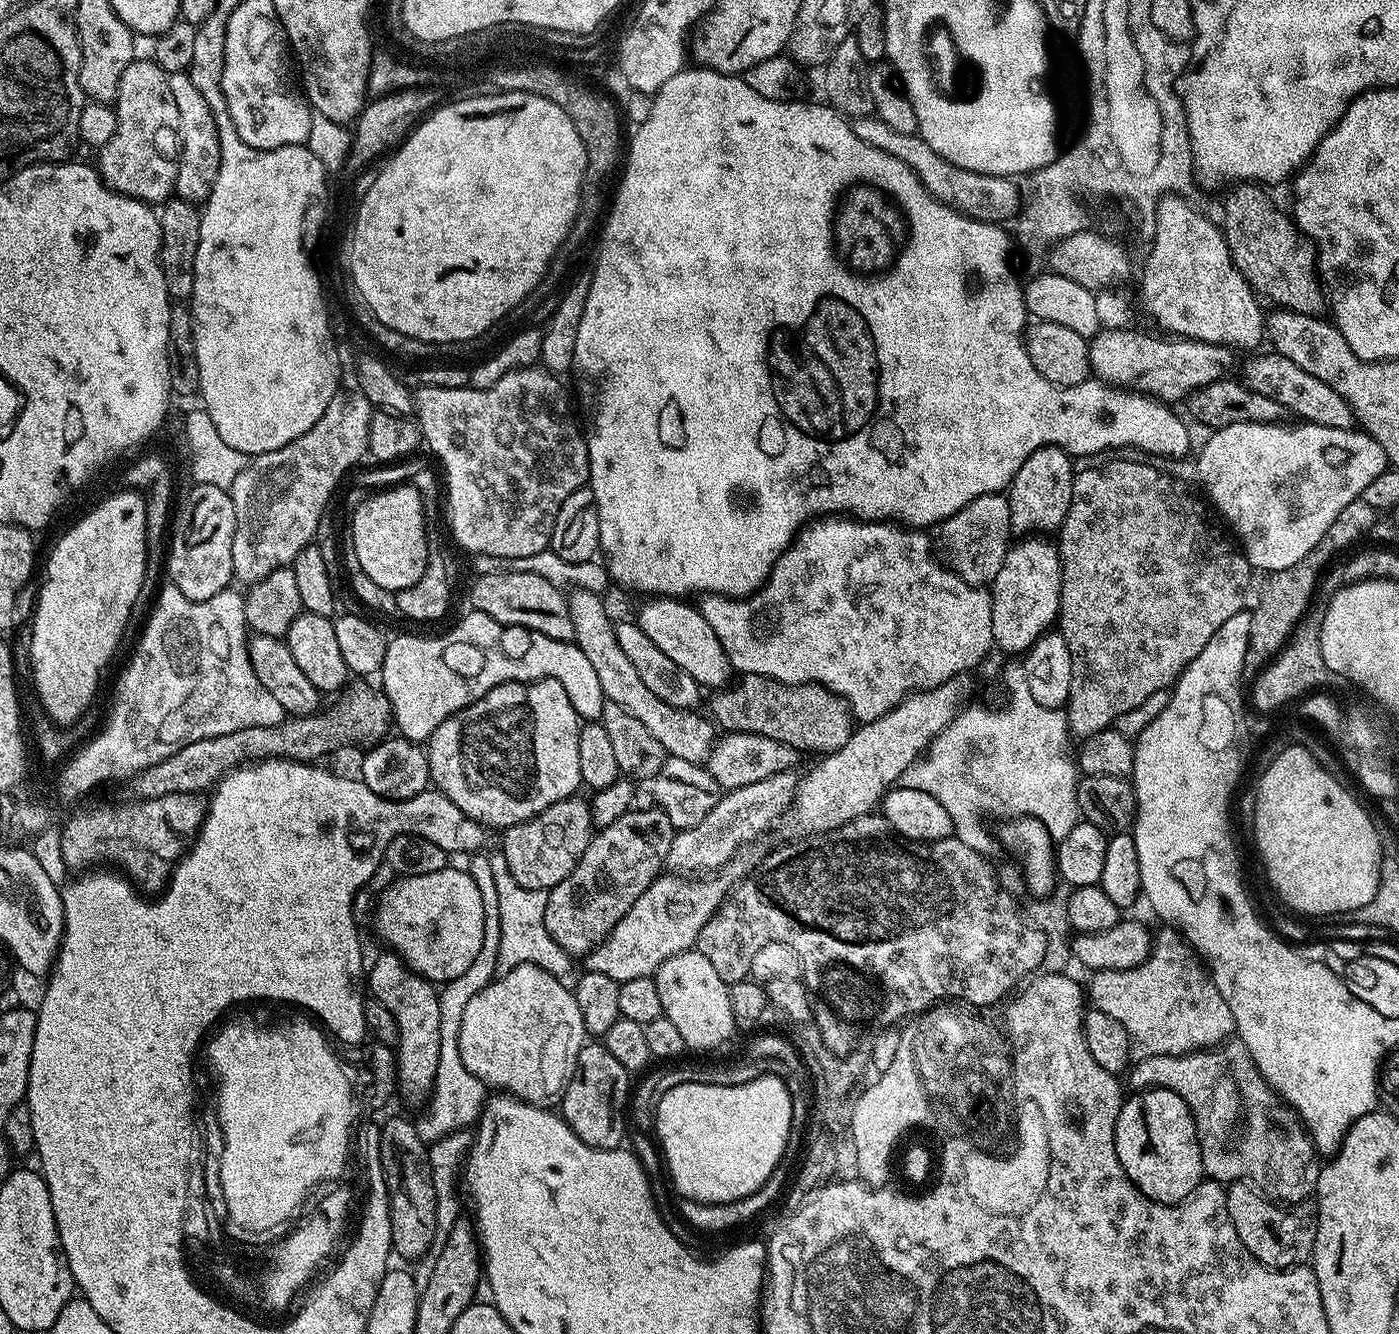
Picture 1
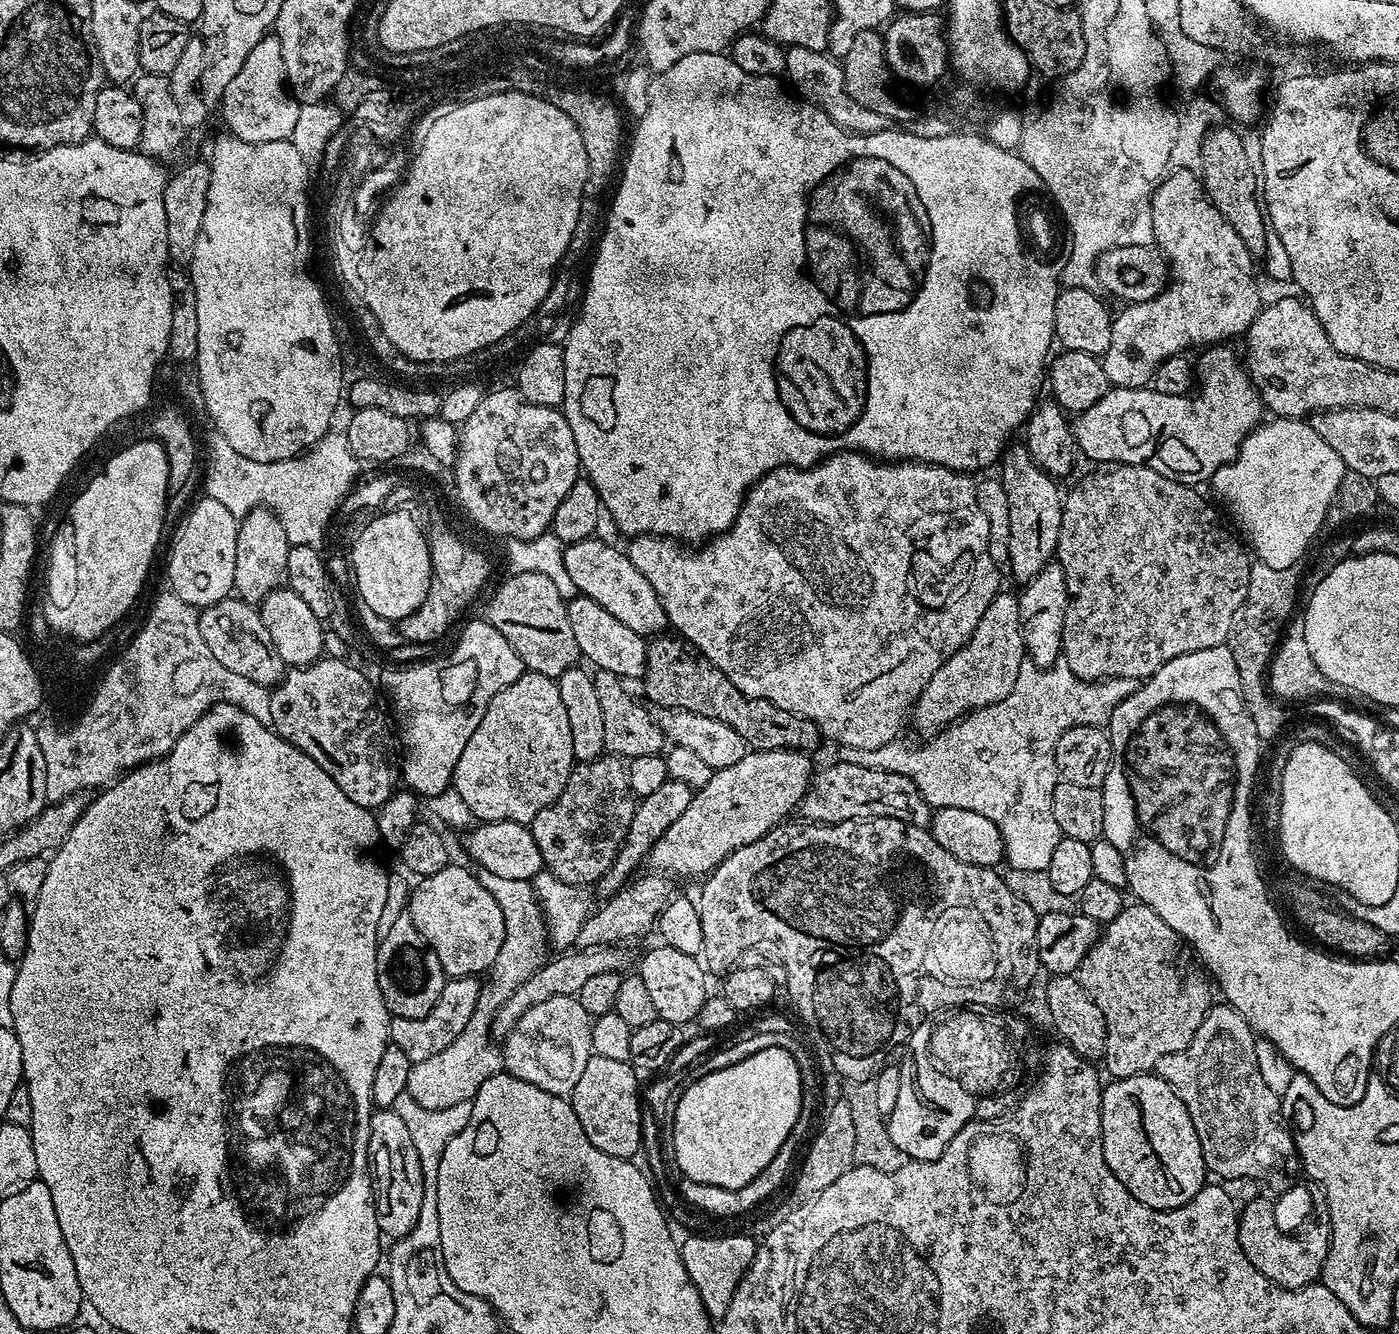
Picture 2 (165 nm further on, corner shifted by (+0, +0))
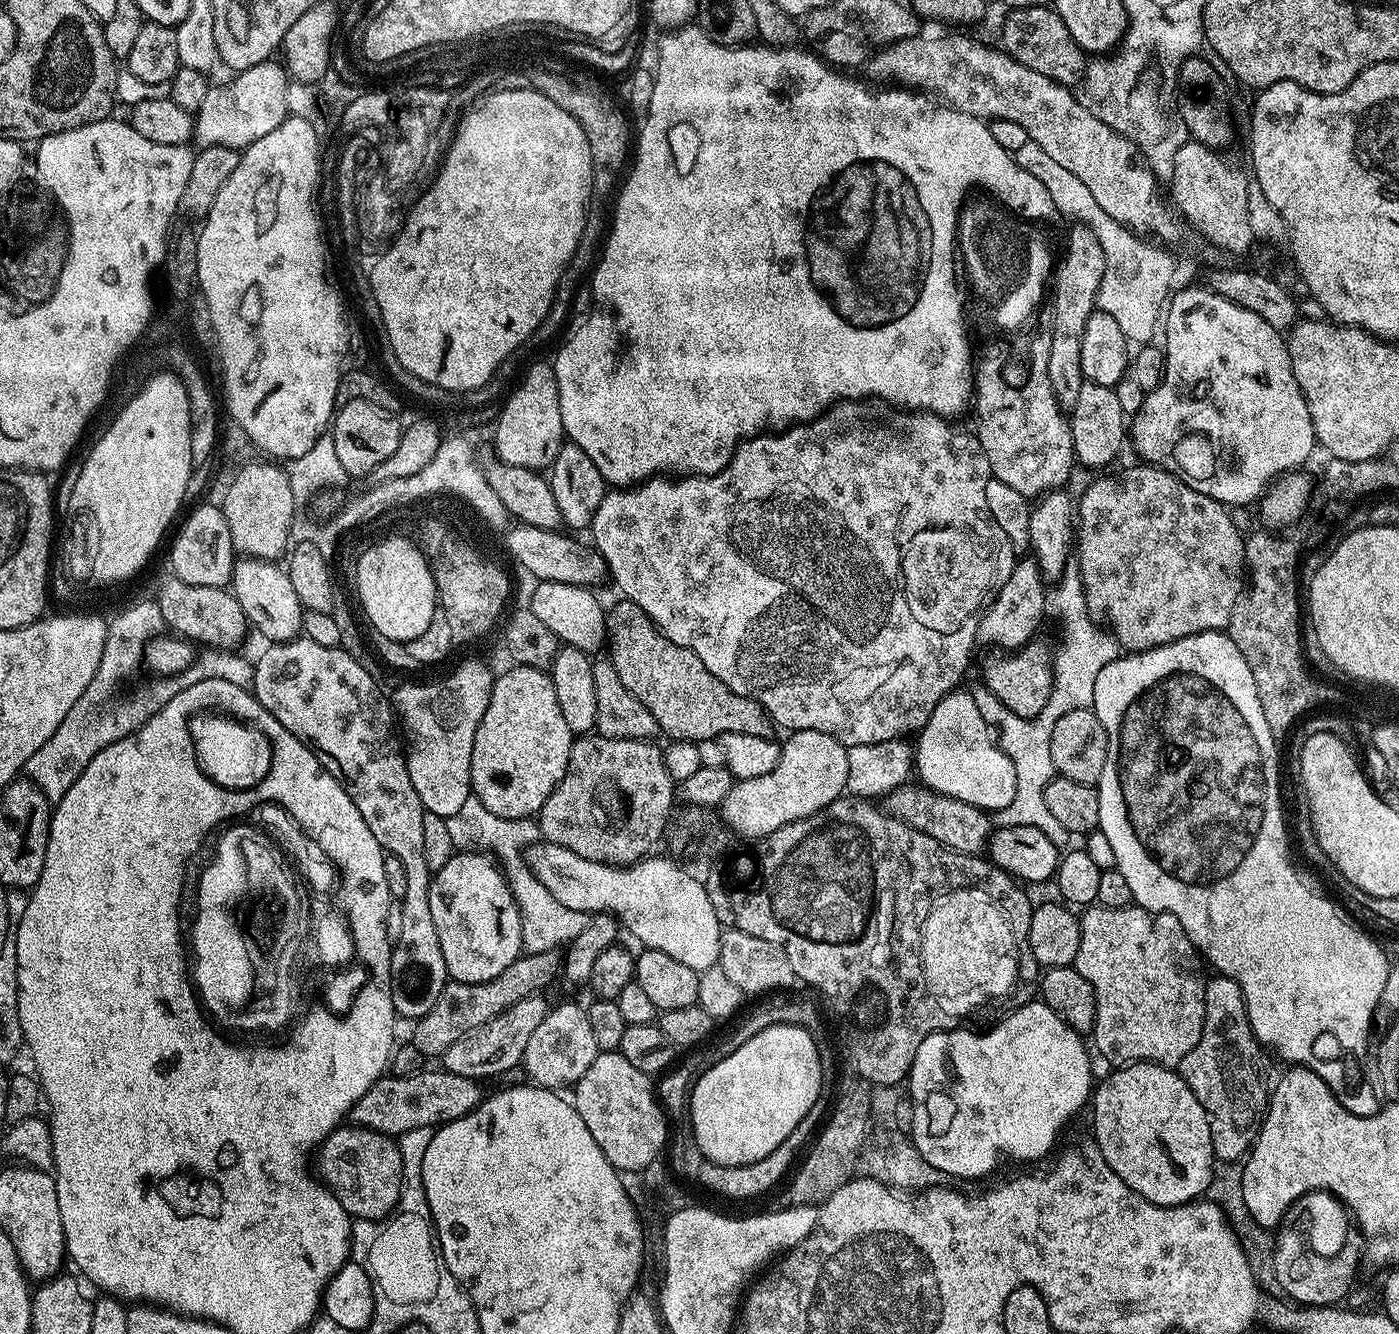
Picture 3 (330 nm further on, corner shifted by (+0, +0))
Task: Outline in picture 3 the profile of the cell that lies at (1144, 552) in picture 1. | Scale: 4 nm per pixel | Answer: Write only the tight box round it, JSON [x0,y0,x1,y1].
[1076,464,1244,652]

